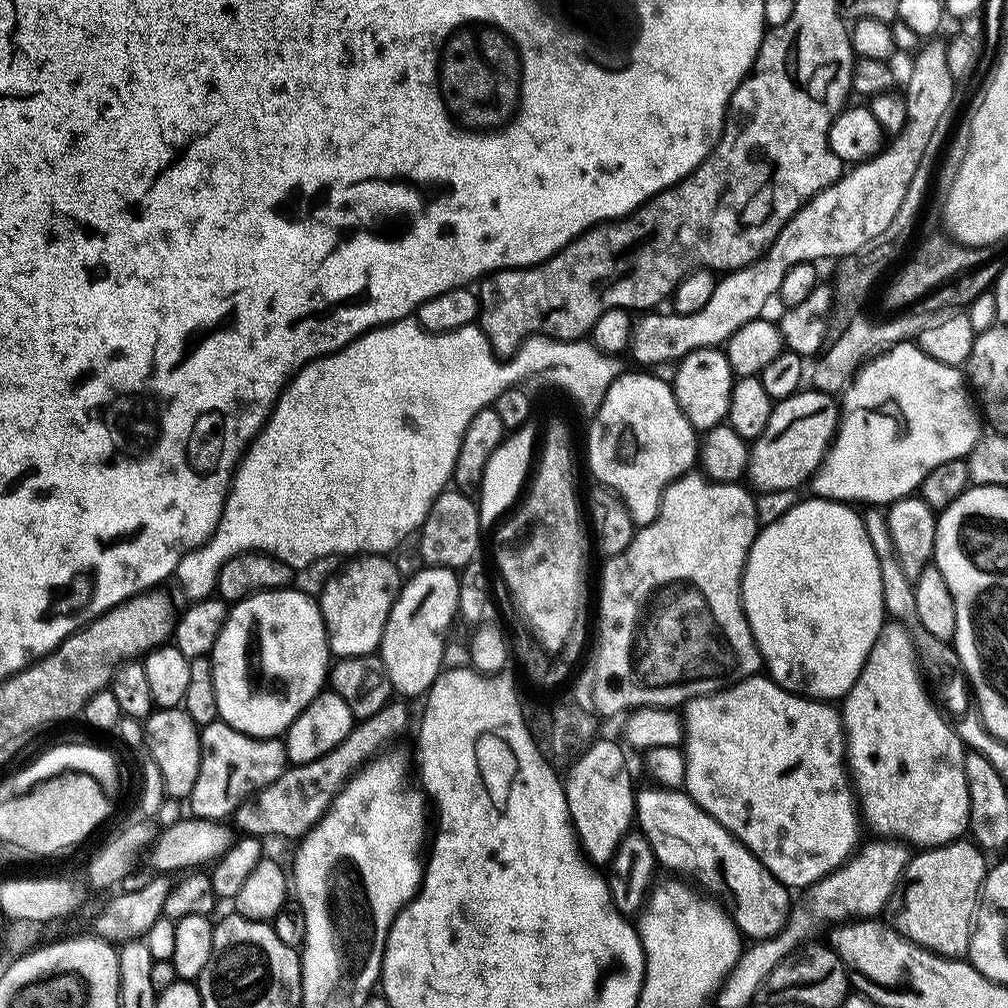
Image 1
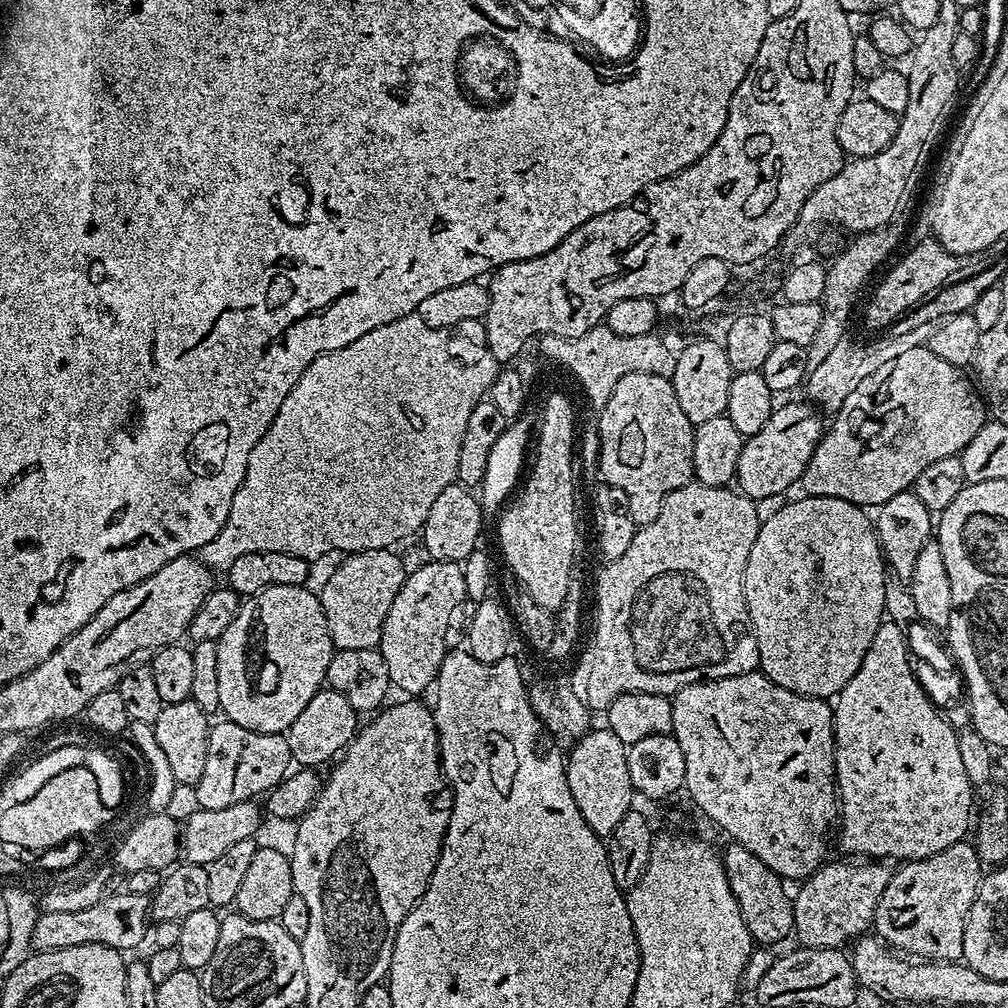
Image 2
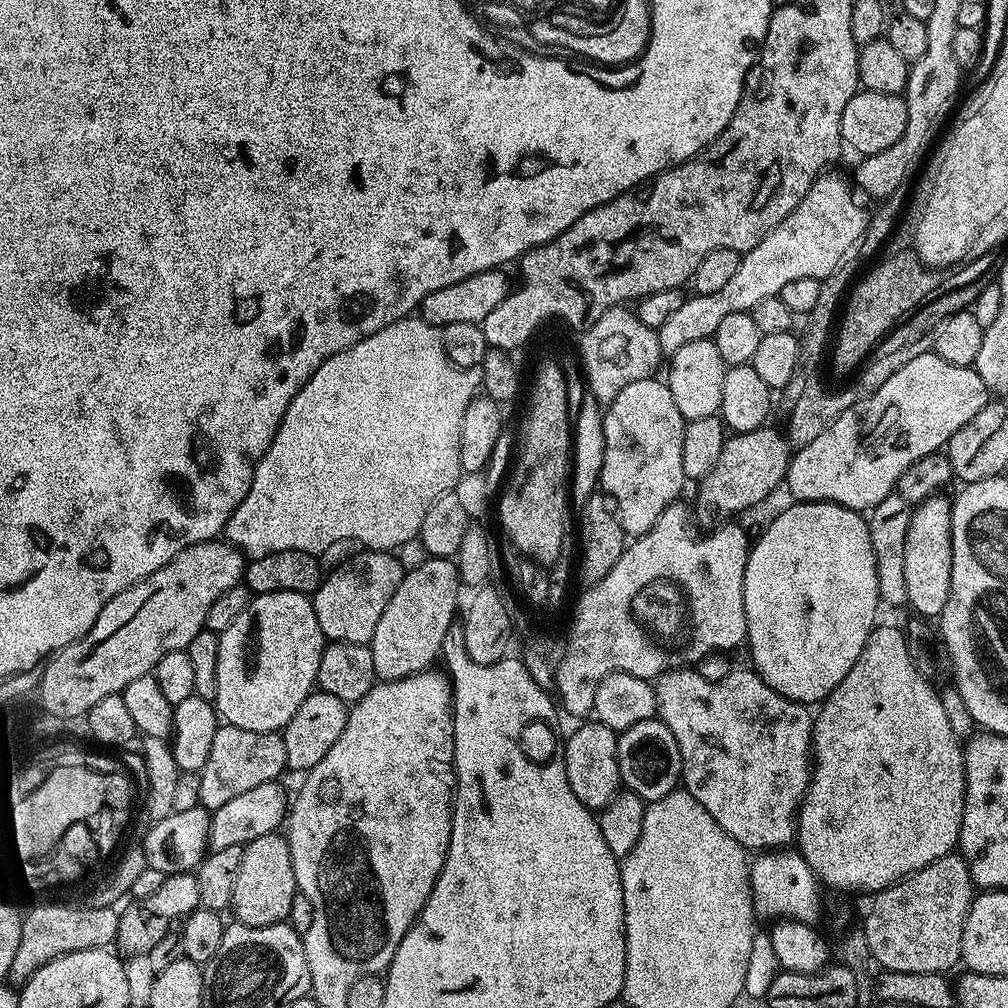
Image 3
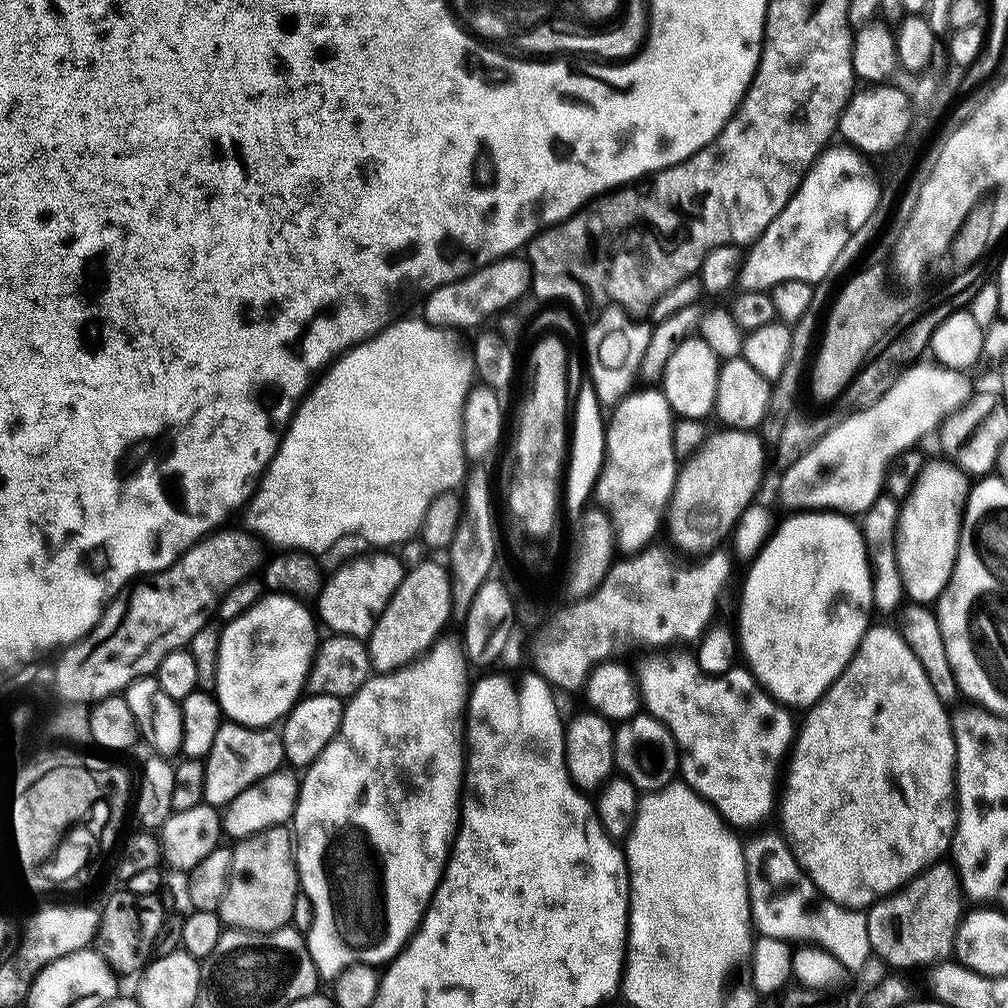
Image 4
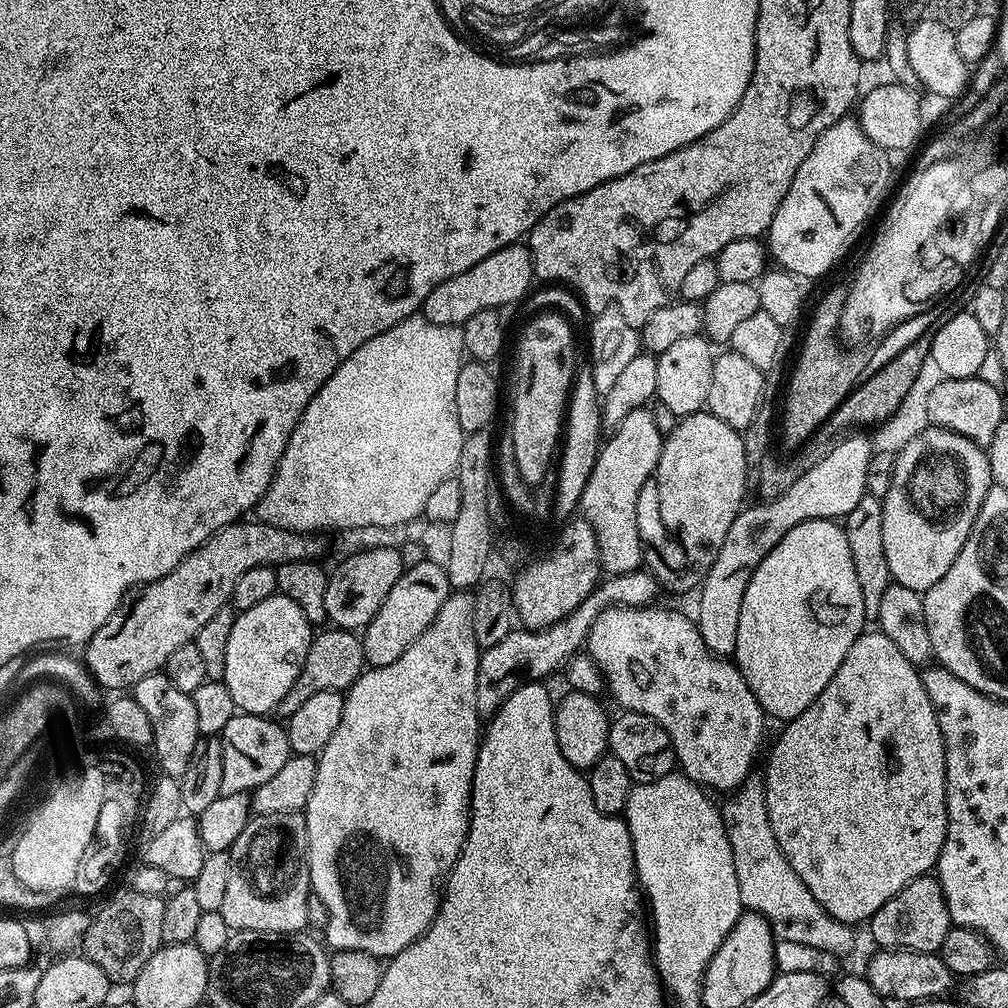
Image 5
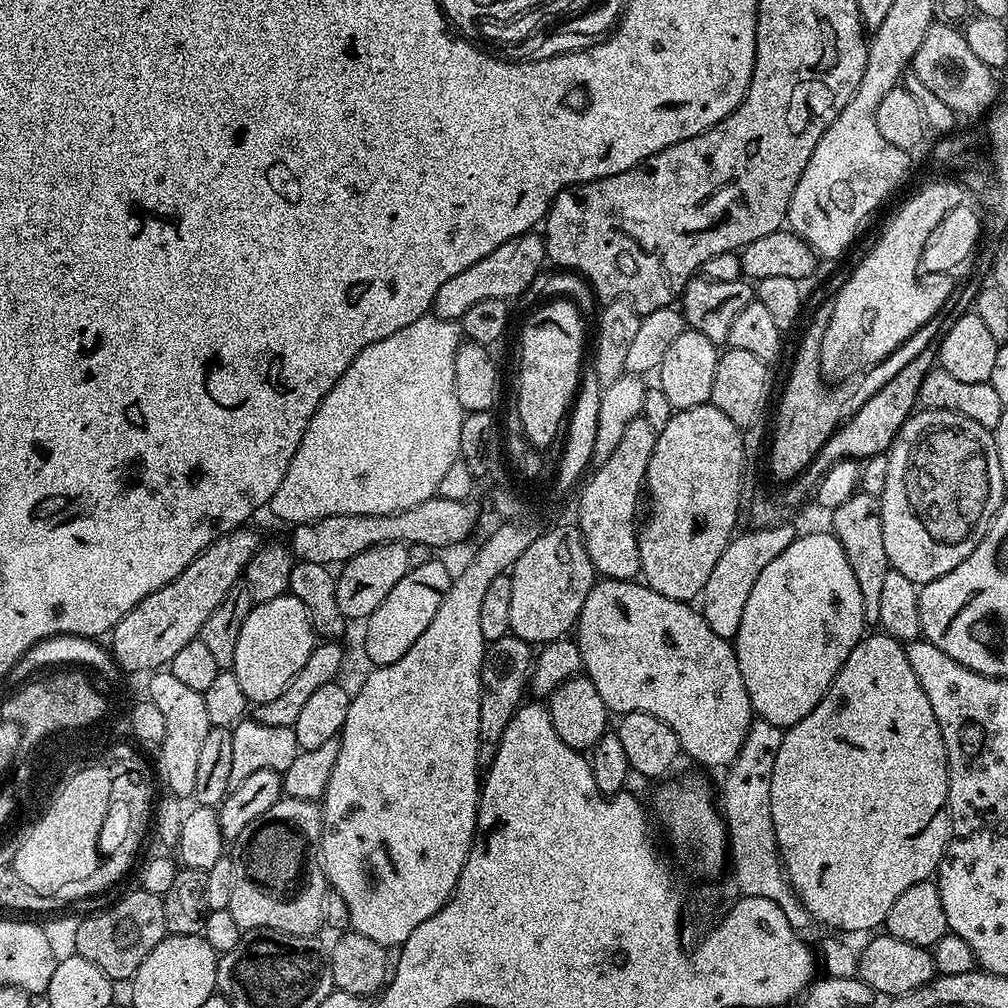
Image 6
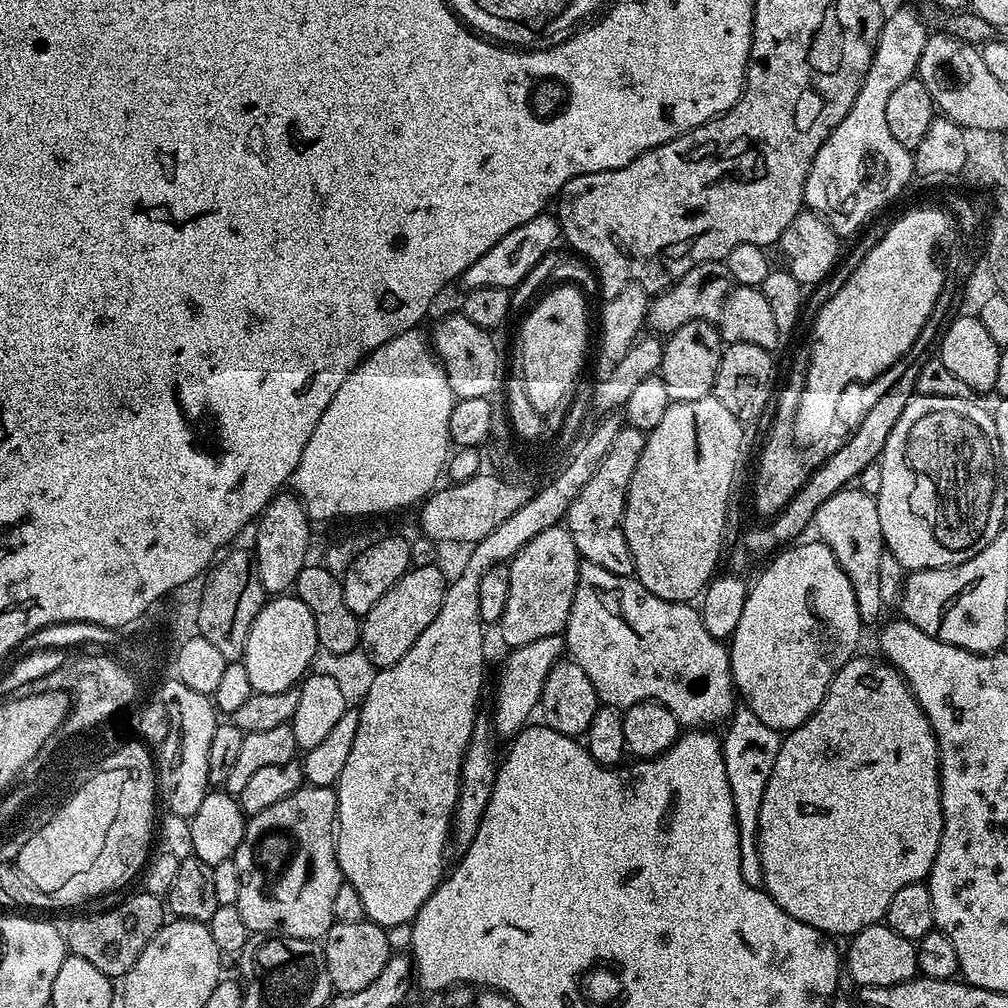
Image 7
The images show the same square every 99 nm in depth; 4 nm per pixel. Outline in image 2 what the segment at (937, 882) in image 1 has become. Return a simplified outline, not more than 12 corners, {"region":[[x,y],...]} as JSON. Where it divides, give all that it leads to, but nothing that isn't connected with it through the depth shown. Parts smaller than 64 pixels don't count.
{"region":[[975,843],[901,863],[875,935],[959,961],[981,879]]}

